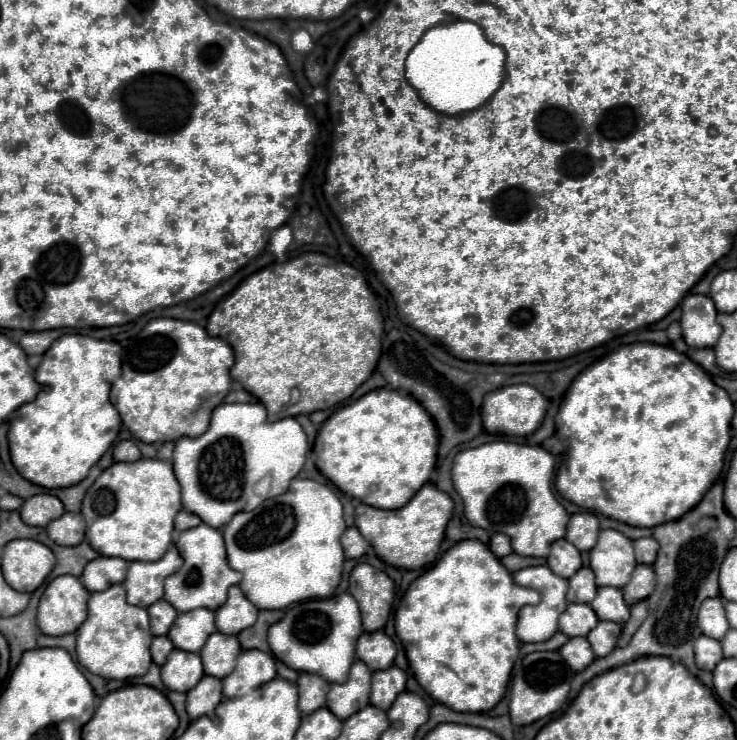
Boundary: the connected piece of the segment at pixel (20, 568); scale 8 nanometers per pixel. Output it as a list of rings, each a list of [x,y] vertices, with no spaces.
[[[15,539],[5,545],[1,563],[3,577],[15,591],[33,593],[51,573],[55,555],[39,541]]]

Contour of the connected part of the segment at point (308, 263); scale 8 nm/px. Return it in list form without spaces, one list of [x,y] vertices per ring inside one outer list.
[[[303,253],[285,263],[273,263],[245,278],[209,315],[207,333],[227,341],[235,351],[231,377],[255,395],[271,417],[309,415],[349,399],[377,367],[381,355],[383,318],[363,273],[323,255]]]

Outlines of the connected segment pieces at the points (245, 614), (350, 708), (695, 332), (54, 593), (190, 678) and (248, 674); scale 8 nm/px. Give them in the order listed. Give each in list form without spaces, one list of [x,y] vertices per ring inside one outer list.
[[[231,587],[227,603],[215,611],[217,631],[237,635],[257,621],[257,613],[259,609],[251,605],[251,601],[247,601],[243,591],[239,587]]]
[[[355,661],[349,679],[343,685],[331,685],[327,693],[327,707],[341,721],[369,705],[371,691],[371,671],[363,661]]]
[[[687,295],[681,303],[681,329],[689,347],[713,347],[719,339],[717,309],[707,295]]]
[[[55,577],[41,595],[37,625],[43,635],[59,637],[75,633],[87,617],[89,591],[77,577]]]
[[[173,649],[167,663],[161,667],[161,679],[165,687],[179,693],[193,689],[203,675],[201,657],[197,653],[187,653],[181,649]]]
[[[259,649],[243,651],[233,673],[223,679],[223,695],[227,699],[243,697],[249,693],[249,689],[257,689],[259,685],[271,681],[275,675],[275,661],[269,653]]]

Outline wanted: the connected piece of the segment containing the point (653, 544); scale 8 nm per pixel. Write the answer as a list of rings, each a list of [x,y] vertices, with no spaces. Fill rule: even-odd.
[[[643,537],[633,541],[635,547],[635,557],[637,563],[645,563],[645,565],[653,565],[657,559],[657,551],[659,551],[659,543],[653,537]]]

